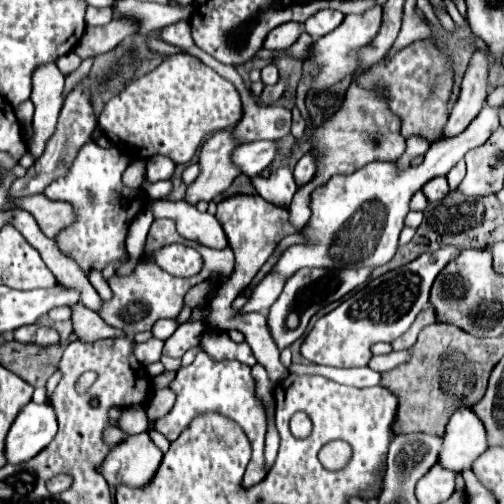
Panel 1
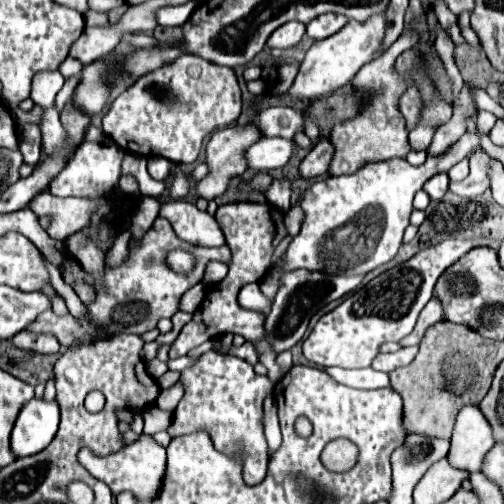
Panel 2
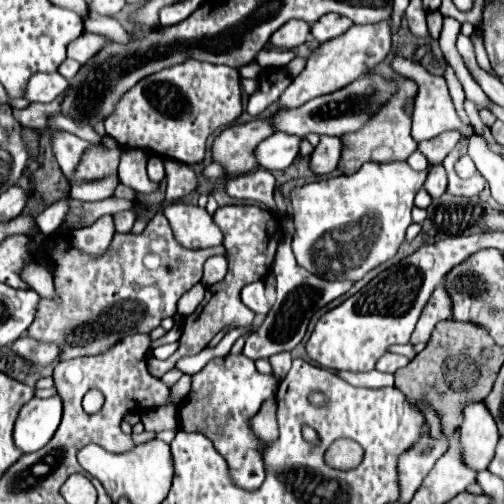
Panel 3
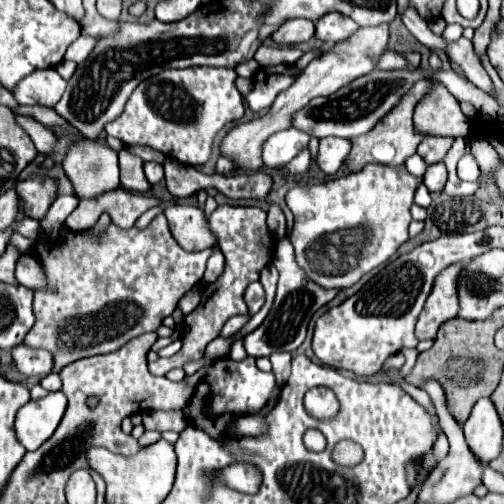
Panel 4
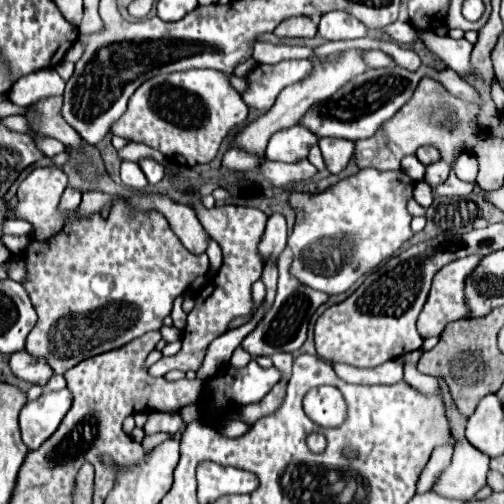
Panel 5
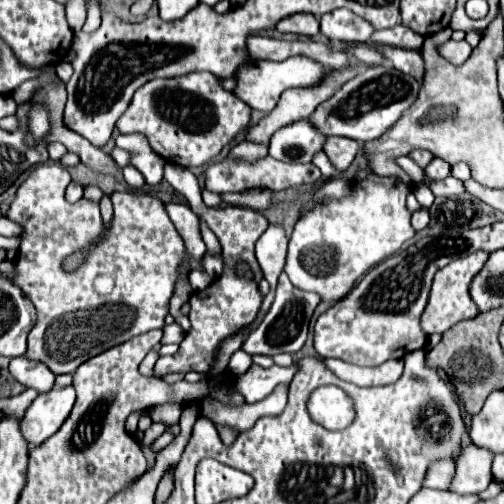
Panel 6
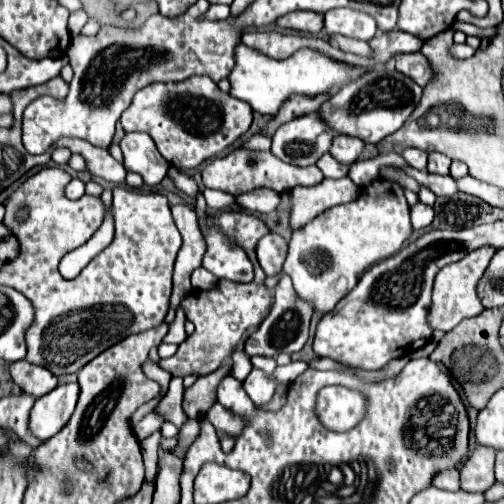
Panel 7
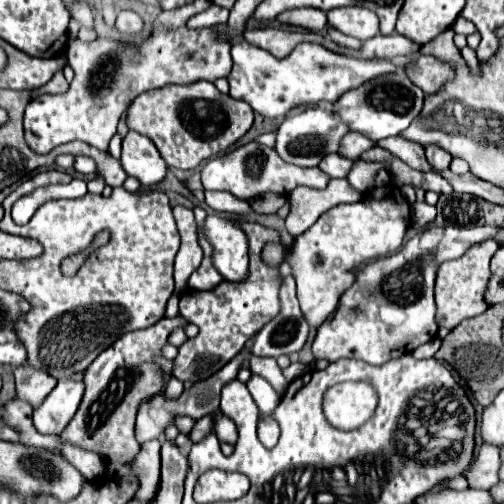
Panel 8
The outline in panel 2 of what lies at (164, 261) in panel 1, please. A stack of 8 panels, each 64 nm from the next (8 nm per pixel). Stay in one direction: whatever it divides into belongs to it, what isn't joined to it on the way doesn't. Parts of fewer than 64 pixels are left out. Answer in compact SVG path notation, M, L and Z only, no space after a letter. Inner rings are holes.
M172 250L168 254L166 262L176 272L188 272L188 270L194 268L194 256L188 254L188 252L184 252L184 250Z

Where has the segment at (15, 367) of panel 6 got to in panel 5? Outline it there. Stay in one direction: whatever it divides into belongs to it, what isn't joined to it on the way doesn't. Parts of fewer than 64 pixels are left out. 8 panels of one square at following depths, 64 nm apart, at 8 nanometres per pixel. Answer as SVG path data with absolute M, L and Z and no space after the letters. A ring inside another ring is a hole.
M16 352L16 356L10 356L10 368L20 380L42 388L46 388L46 382L54 376L44 358L34 358L28 352Z

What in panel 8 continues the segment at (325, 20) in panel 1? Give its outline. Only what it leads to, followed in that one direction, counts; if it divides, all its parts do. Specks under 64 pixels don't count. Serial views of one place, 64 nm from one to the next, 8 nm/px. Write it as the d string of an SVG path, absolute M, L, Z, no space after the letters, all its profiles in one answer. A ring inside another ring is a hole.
M334 8L328 12L328 24L358 40L378 34L378 16L368 8Z

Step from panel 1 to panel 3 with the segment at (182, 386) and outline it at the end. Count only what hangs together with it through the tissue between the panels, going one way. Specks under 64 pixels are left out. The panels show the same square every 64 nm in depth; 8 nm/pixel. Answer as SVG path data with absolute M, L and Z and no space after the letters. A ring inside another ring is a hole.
M228 354L226 358L210 360L192 376L192 390L180 406L180 428L206 434L216 450L228 460L230 478L240 488L260 488L264 482L264 464L260 456L262 442L250 430L248 420L260 410L264 400L274 396L276 388L276 378L272 374L260 374L254 360Z

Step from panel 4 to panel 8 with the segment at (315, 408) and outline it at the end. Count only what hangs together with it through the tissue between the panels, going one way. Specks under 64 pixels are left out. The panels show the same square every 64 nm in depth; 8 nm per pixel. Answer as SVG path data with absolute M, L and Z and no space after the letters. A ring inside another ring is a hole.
M338 384L324 394L324 414L340 430L362 426L378 404L378 392L372 384Z

